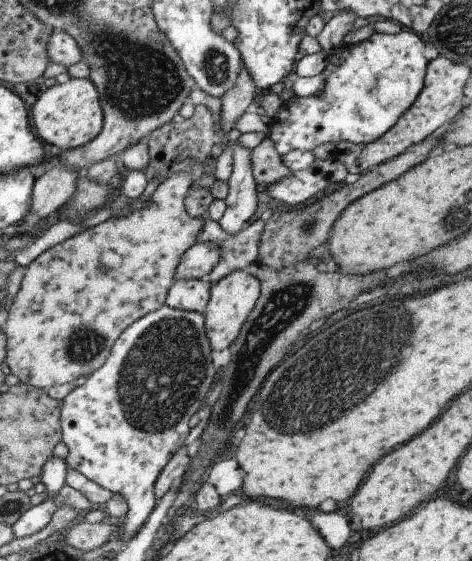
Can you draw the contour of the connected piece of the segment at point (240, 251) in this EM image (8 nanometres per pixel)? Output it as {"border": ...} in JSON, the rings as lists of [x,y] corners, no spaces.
{"border":[[[265,216],[247,223],[235,234],[227,234],[216,221],[203,217],[203,228],[197,234],[197,242],[213,242],[219,246],[218,263],[208,272],[209,280],[216,282],[232,272],[243,271],[255,262],[258,240]]]}

